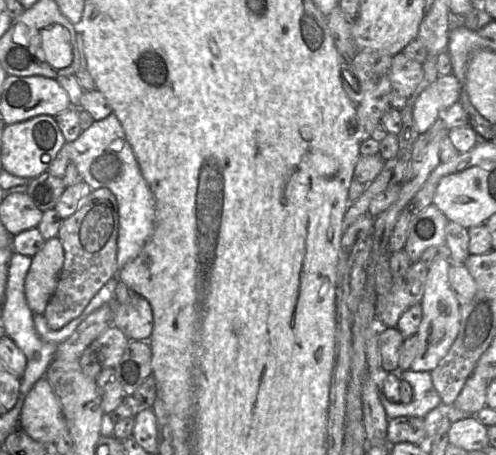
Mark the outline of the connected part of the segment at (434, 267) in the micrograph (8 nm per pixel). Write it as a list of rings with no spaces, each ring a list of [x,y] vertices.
[[[446,248],[434,258],[428,269],[425,291],[421,301],[422,320],[417,332],[419,341],[418,352],[411,363],[410,369],[415,372],[431,372],[447,354],[460,329],[461,311],[458,299],[452,290],[448,271],[451,260]]]

